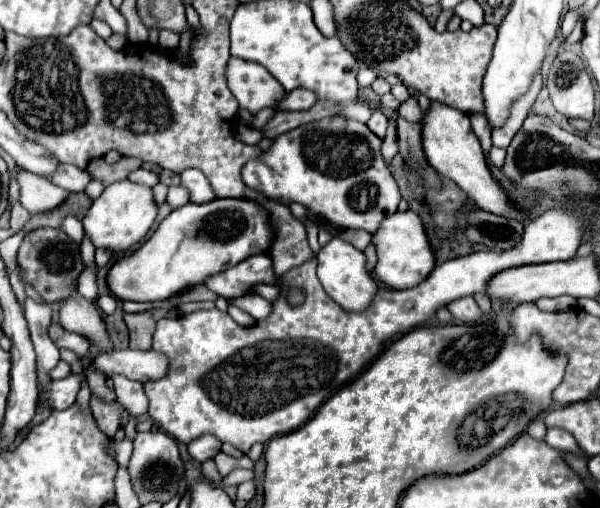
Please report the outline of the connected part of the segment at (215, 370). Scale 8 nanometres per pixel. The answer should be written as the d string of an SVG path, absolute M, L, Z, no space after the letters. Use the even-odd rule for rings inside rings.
M567 198L563 204L527 222L517 248L505 252L481 250L447 260L415 288L381 288L373 304L359 314L345 312L329 300L317 280L317 260L313 258L277 278L281 298L273 302L271 314L253 326L239 326L229 314L217 308L199 310L175 320L163 318L157 322L153 334L153 350L167 356L169 372L159 380L143 382L149 398L149 416L177 442L189 444L199 436L213 434L247 454L255 442L265 444L271 436L303 426L321 402L357 378L393 336L429 322L437 308L461 296L485 292L489 280L505 268L573 258L581 240L583 220L571 212ZM291 288L305 292L305 300L299 306L287 300Z

